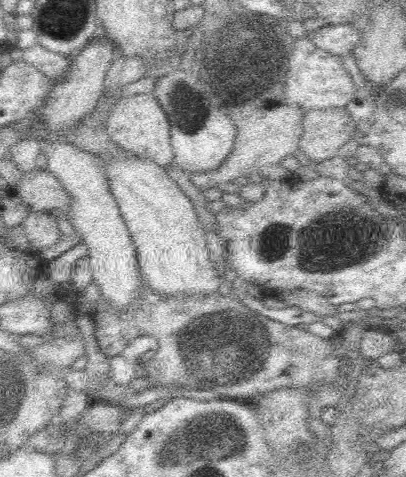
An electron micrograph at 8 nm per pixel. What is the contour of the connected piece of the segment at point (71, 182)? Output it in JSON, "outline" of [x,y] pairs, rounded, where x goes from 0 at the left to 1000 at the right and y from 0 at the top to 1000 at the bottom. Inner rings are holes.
{"outline":[[[158,291],[103,296],[101,321],[116,333],[113,354],[148,377],[172,417],[163,457],[192,491],[185,499],[195,499],[192,505],[207,507],[217,518],[222,564],[229,589],[246,600],[246,623],[281,644],[305,648],[335,627],[347,572],[323,493],[276,407],[256,335]]]}

